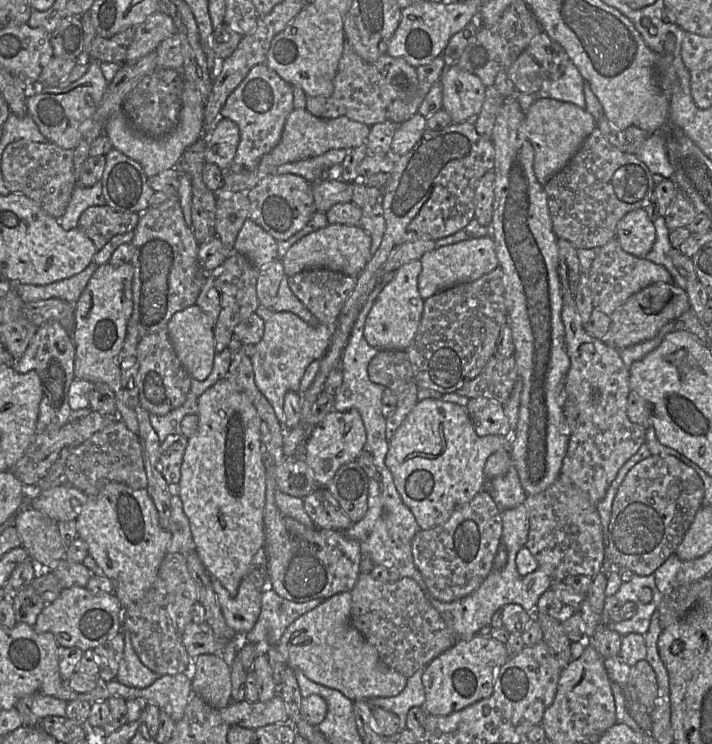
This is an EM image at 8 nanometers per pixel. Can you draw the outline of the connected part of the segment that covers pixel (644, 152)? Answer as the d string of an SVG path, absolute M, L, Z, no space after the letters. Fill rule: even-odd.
M651 134L635 155L652 174L660 174L665 179L673 180L674 170L669 162L664 138L661 134Z

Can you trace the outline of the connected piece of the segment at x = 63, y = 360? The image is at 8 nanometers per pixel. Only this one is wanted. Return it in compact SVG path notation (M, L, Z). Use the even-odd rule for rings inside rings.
M48 321L37 327L26 351L19 358L14 358L12 367L19 373L36 371L42 382L43 396L39 405L37 433L56 431L71 422L72 409L69 405L69 388L73 380L75 347L72 338L57 321Z

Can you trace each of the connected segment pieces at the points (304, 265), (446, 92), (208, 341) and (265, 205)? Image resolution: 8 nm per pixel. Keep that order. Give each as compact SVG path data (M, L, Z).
M330 224L293 244L282 259L284 272L294 276L308 268L324 267L350 276L358 276L372 257L371 236L359 224Z
M447 63L442 71L440 82L443 88L442 108L450 115L453 123L470 121L479 114L485 98L486 87L474 74Z
M197 304L173 314L167 332L175 353L191 379L205 380L215 355L213 328Z
M268 175L246 192L250 201L249 217L275 240L287 240L301 230L316 212L312 186L298 175Z

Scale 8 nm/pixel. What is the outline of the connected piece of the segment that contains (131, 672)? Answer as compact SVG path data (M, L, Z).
M121 631L121 633L124 638L124 651L115 680L135 688L146 688L152 685L160 675L142 664L132 646L128 632Z

